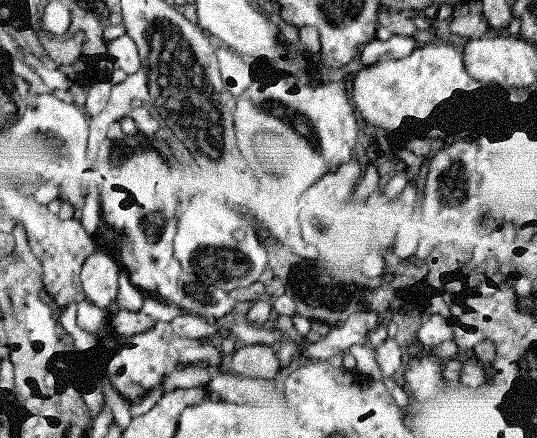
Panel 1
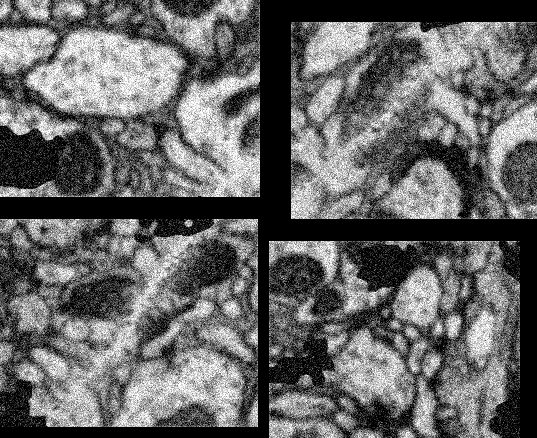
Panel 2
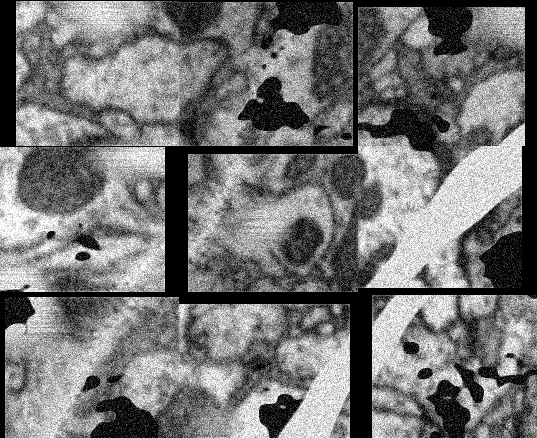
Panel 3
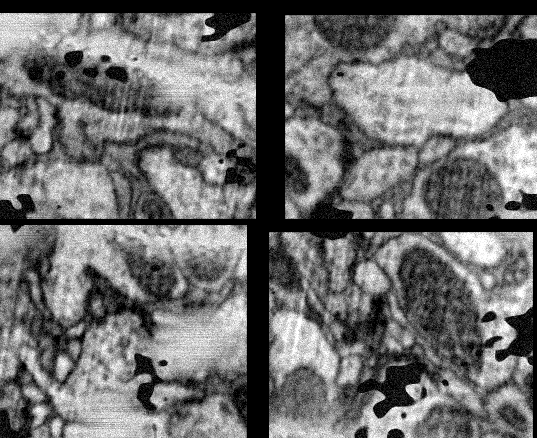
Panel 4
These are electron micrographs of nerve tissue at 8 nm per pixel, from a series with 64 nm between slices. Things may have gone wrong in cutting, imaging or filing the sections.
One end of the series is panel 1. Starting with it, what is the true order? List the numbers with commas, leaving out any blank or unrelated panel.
1, 2, 4, 3

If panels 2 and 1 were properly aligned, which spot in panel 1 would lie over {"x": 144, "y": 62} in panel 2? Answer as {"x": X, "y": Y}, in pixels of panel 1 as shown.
{"x": 384, "y": 79}

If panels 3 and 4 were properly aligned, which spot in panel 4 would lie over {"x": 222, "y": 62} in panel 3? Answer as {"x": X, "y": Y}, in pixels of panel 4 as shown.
{"x": 313, "y": 79}

